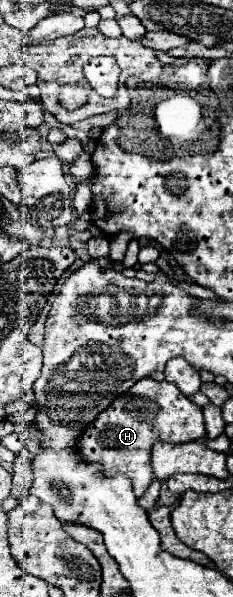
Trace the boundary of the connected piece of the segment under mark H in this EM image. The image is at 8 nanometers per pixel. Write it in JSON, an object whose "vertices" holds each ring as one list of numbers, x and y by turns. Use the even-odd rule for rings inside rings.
{"vertices":[[142,378,132,386,128,392,118,396,110,408,106,408,92,426,80,436,80,456,86,458,88,462,100,462,104,466,106,476,116,476,116,474,126,474,132,484,134,484,134,494,140,498,144,494,144,486,148,486,154,480,152,468,150,468,150,450,152,444,162,440,162,442,172,442,172,444,182,444,182,442,194,442,198,438,206,436,204,430,204,418,202,418,202,408,190,402,174,384,170,382,156,382,154,378]]}

